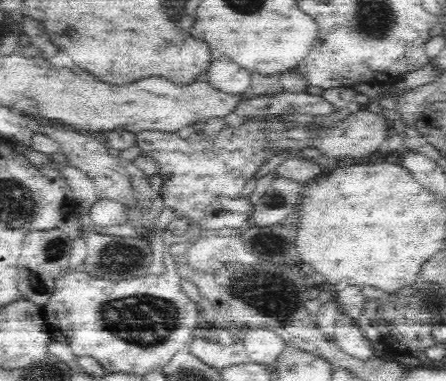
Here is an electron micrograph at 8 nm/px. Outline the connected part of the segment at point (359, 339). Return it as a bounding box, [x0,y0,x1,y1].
[334,313,372,358]

